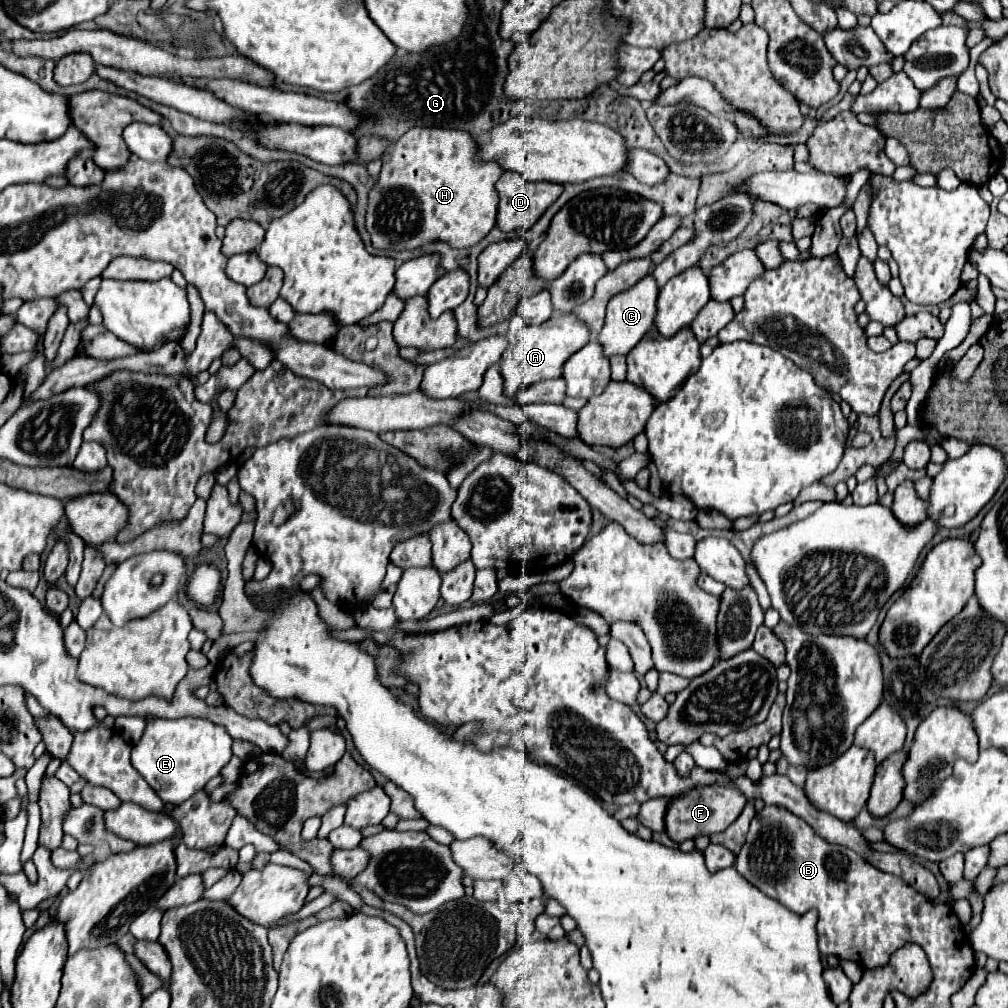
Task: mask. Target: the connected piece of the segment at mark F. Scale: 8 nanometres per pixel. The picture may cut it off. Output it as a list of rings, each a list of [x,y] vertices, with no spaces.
[[[712,784],[712,786],[692,788],[688,794],[674,798],[670,802],[666,812],[666,832],[676,842],[682,842],[686,838],[696,838],[700,834],[710,836],[714,832],[722,832],[740,816],[744,804],[746,804],[746,798],[742,796],[742,792],[730,786]]]

